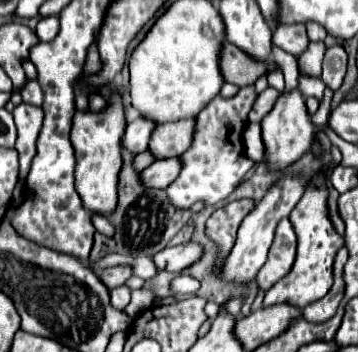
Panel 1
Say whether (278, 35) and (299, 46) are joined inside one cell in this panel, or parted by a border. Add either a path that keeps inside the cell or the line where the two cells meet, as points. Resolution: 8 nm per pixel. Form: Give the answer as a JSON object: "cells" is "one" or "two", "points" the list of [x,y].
{"cells":"one","points":[[294,46]]}

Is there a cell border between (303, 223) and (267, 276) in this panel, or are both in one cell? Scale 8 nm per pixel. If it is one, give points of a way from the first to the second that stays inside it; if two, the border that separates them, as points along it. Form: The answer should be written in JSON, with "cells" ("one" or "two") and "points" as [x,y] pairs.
{"cells":"two","points":[[266,291],[270,290],[281,278],[287,276],[295,263],[298,240],[289,217]]}

